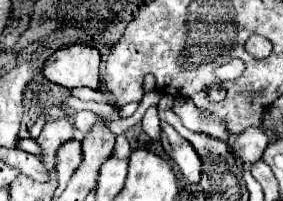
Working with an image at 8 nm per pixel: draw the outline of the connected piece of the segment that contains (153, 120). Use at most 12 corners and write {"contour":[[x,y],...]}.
{"contour":[[150,106],[142,118],[144,132],[158,140],[160,120],[156,106]]}

